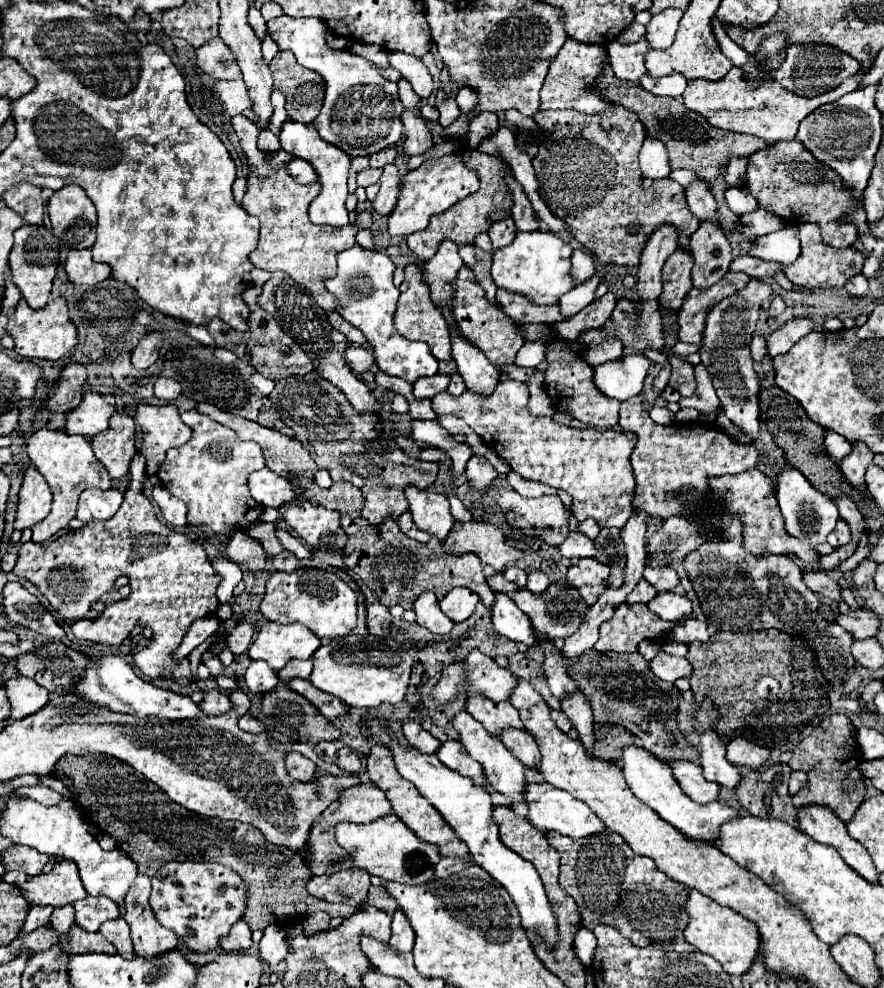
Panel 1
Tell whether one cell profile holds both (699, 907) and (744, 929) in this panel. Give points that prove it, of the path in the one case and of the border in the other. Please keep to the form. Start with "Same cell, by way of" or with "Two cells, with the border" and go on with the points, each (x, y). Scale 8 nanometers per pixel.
Same cell, by way of (718, 932)

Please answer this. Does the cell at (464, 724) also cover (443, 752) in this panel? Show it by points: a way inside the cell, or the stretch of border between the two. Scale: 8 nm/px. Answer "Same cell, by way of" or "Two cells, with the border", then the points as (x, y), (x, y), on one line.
Two cells, with the border (459, 740), (463, 743), (465, 750), (467, 750), (467, 752), (483, 767), (488, 783), (490, 784), (490, 788)

